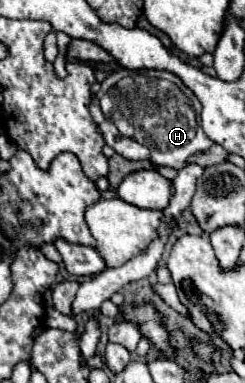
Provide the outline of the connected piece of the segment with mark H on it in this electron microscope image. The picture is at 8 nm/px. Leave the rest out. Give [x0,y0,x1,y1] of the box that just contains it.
[90,70,214,170]

